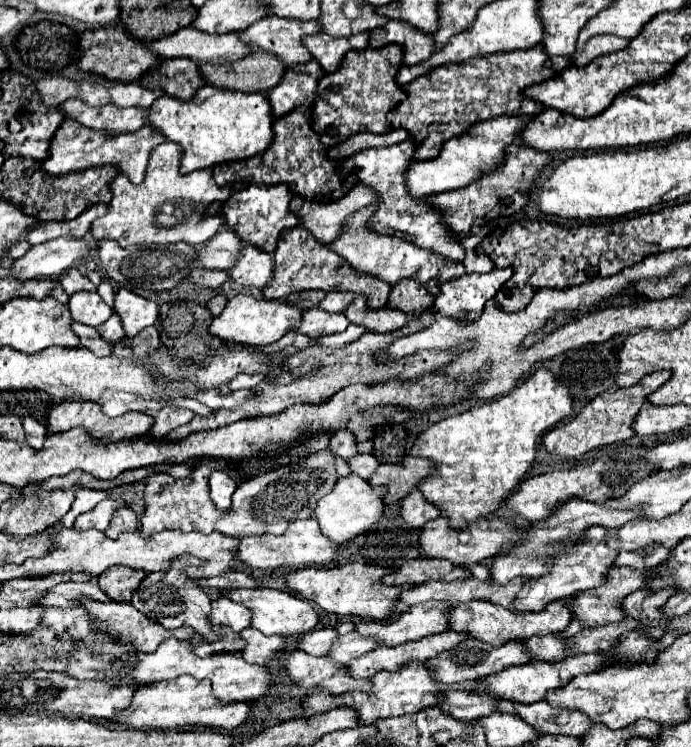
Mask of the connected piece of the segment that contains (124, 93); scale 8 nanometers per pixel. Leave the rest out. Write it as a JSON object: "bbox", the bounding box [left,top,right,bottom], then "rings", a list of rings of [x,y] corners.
{"bbox":[110,82,164,108],"rings":[[[118,82],[110,88],[110,96],[112,96],[112,102],[116,106],[122,106],[122,108],[128,108],[128,106],[152,106],[154,100],[158,100],[160,96],[164,96],[162,90],[148,90],[140,84],[124,84],[124,82]]]}

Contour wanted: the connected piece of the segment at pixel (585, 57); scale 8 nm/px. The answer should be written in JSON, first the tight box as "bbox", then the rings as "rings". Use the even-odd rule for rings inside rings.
{"bbox":[574,34,630,66],"rings":[[[602,34],[602,36],[592,36],[584,50],[578,54],[578,60],[574,62],[576,66],[586,66],[590,64],[594,58],[598,56],[606,56],[606,54],[614,54],[618,50],[624,50],[626,46],[630,44],[630,40],[626,38],[618,38],[618,36],[612,36],[612,34]]]}

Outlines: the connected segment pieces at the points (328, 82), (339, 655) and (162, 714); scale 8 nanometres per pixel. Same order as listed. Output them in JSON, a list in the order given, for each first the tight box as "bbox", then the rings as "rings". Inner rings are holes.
[{"bbox":[312,44,406,146],"rings":[[[388,44],[384,48],[368,50],[350,50],[340,68],[332,74],[326,74],[322,80],[322,94],[312,106],[312,126],[314,132],[328,144],[336,146],[346,140],[350,134],[374,132],[386,134],[390,126],[392,110],[406,100],[406,92],[396,82],[396,76],[404,62],[404,48],[400,44]]]},{"bbox":[328,630,384,664],"rings":[[[354,630],[346,636],[340,636],[336,640],[336,644],[330,648],[328,656],[338,664],[348,664],[348,662],[352,662],[352,660],[356,660],[356,658],[360,658],[360,656],[364,656],[380,646],[384,646],[384,644],[378,638],[370,638],[370,636],[358,634]]]},{"bbox":[112,676,250,730],"rings":[[[180,676],[166,682],[146,684],[146,690],[138,690],[138,694],[134,694],[134,702],[130,704],[130,710],[126,710],[126,714],[118,714],[118,718],[112,718],[112,720],[128,724],[134,730],[144,730],[144,728],[172,730],[172,728],[188,726],[188,724],[232,730],[240,726],[248,718],[248,714],[250,714],[248,702],[230,702],[230,704],[220,702],[212,694],[212,686],[208,680],[194,682],[194,678],[190,676]]]}]

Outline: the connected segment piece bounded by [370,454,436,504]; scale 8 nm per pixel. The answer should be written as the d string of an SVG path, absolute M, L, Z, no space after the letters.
M408 454L400 464L380 464L370 482L374 482L374 486L378 484L388 486L386 504L394 504L406 498L408 492L414 490L434 470L436 464L432 460Z

